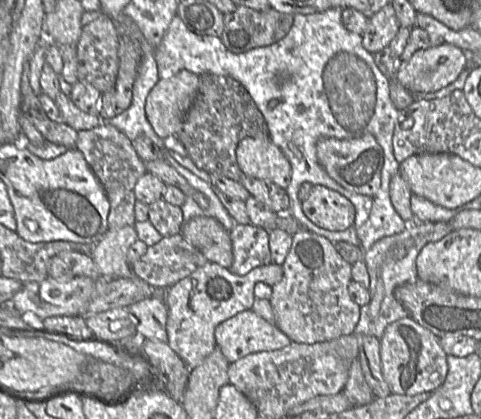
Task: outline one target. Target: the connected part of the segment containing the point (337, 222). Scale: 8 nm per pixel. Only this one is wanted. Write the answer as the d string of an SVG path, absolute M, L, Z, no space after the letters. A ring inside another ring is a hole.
M313 185L302 201L302 211L315 225L329 231L353 226L355 207L346 197L323 185Z

